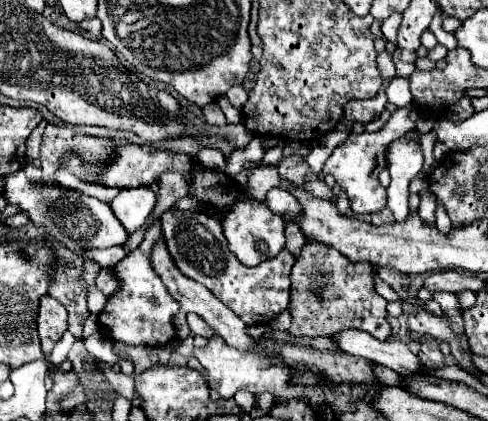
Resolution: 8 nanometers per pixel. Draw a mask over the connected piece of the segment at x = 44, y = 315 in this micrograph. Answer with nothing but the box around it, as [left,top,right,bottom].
[37,295,67,355]

